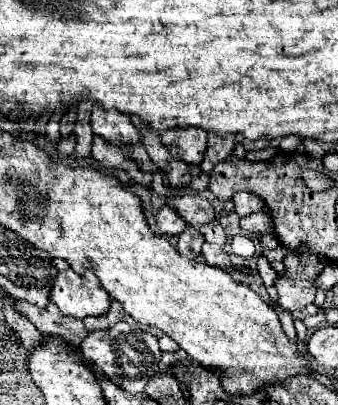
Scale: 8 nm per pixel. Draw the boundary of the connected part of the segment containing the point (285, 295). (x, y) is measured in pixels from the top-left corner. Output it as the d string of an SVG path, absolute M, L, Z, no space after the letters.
M279 276L275 286L279 292L281 306L289 312L303 310L315 300L315 284L311 280L289 280L289 278Z

